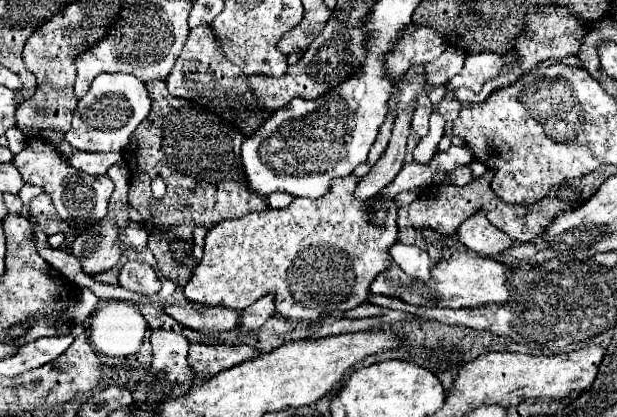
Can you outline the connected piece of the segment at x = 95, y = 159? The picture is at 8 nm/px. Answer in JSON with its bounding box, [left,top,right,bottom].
[56,141,124,175]

